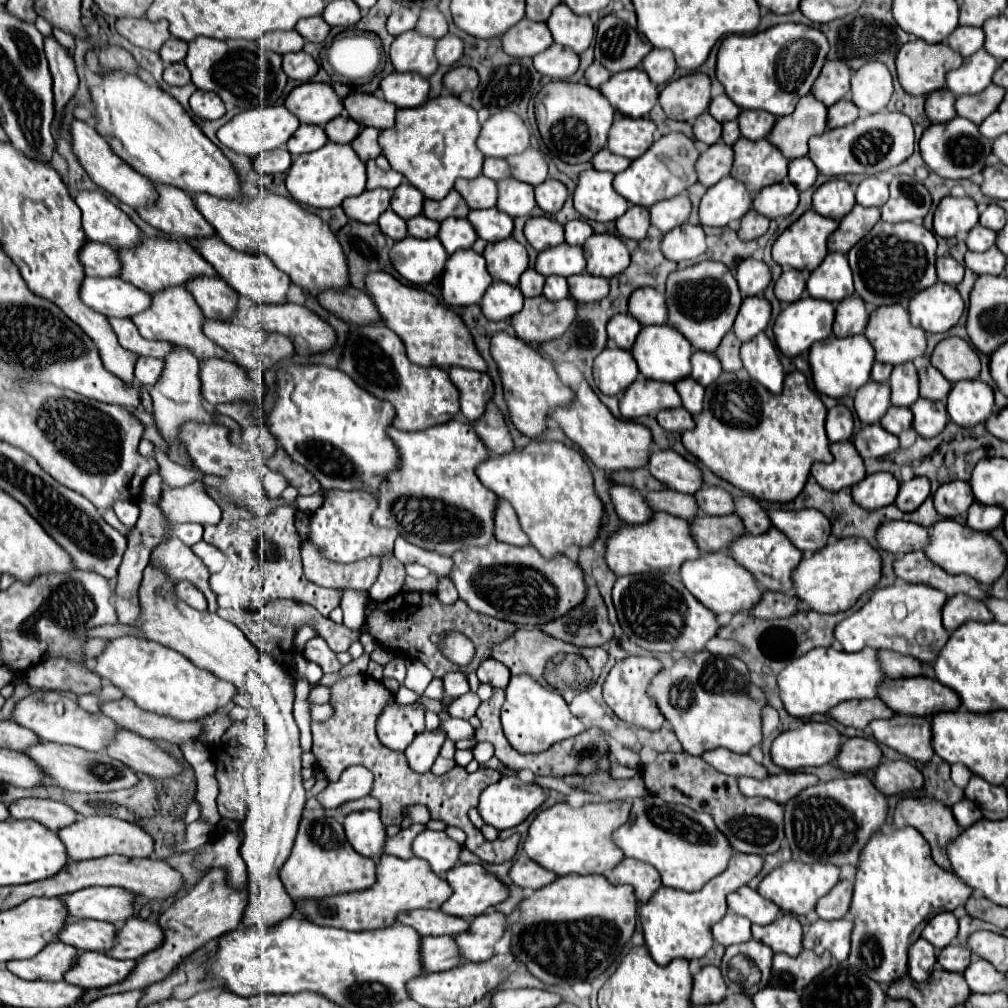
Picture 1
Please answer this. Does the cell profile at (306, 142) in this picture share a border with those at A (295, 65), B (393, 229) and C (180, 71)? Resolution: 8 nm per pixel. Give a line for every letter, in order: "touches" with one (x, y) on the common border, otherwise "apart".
A: apart
B: apart
C: apart

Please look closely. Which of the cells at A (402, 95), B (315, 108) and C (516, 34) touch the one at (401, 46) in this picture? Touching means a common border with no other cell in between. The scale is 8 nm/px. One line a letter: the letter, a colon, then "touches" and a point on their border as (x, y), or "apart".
A: touches (412, 71)
B: apart
C: apart

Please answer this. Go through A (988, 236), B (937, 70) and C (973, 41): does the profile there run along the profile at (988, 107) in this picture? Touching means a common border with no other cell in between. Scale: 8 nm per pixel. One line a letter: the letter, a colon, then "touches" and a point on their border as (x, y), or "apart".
A: apart
B: apart
C: apart

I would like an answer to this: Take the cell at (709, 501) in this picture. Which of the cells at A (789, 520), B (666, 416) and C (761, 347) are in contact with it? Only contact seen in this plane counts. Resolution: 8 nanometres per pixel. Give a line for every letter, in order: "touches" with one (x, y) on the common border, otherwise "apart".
A: apart
B: apart
C: apart

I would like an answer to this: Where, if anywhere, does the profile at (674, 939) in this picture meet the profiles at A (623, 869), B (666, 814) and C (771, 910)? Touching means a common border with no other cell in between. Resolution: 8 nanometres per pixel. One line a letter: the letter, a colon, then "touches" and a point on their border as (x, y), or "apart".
A: touches (651, 896)
B: touches (705, 884)
C: touches (730, 893)

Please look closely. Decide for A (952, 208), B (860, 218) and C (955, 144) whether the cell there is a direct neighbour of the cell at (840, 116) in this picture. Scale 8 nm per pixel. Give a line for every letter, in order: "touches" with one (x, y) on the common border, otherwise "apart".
A: apart
B: apart
C: apart

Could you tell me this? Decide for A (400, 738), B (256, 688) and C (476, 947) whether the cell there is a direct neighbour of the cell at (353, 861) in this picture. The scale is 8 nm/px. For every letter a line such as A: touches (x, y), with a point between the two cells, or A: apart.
A: apart
B: touches (285, 862)
C: apart

